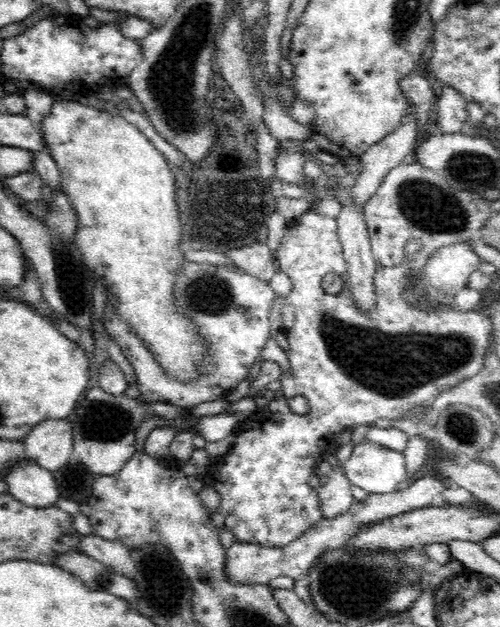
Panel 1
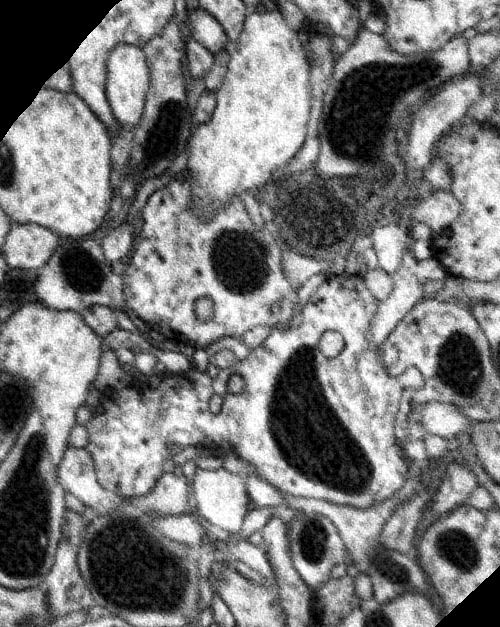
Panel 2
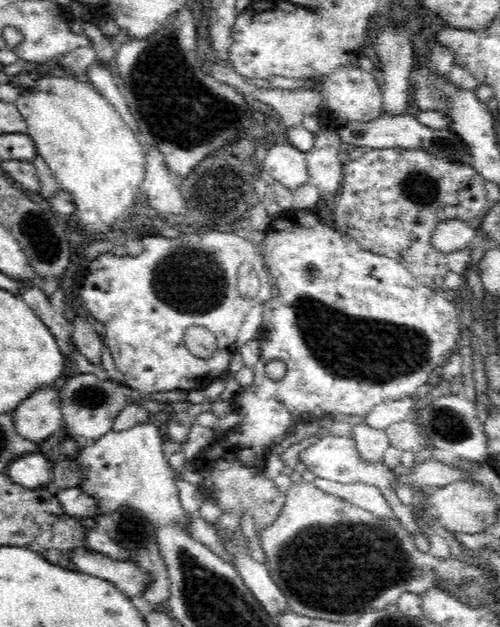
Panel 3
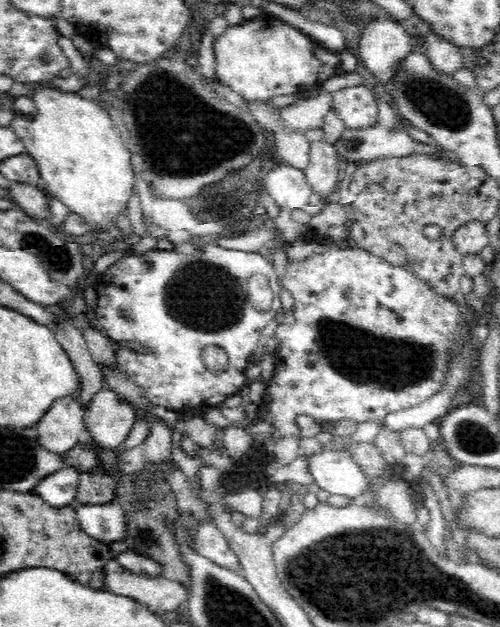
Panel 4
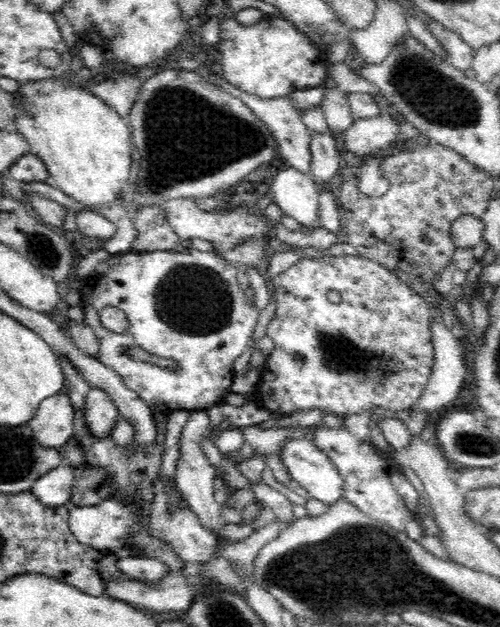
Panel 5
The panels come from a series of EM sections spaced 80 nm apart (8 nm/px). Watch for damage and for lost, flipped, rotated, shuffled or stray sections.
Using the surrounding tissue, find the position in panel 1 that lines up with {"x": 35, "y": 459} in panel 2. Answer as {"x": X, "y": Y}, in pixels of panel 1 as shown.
{"x": 211, "y": 580}

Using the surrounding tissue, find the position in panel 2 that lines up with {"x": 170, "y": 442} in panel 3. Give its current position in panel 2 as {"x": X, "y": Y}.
{"x": 107, "y": 357}

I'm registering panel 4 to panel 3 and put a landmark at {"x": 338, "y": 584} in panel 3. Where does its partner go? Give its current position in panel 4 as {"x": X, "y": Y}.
{"x": 362, "y": 596}

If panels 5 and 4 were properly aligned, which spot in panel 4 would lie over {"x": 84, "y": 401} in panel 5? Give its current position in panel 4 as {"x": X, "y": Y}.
{"x": 91, "y": 400}

